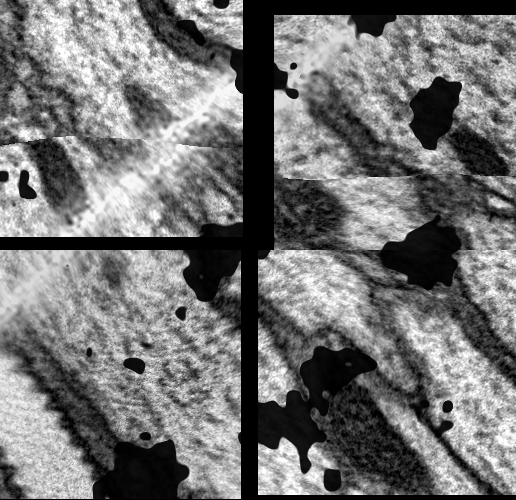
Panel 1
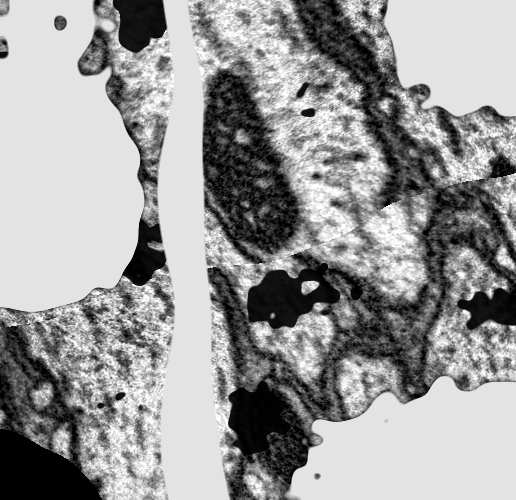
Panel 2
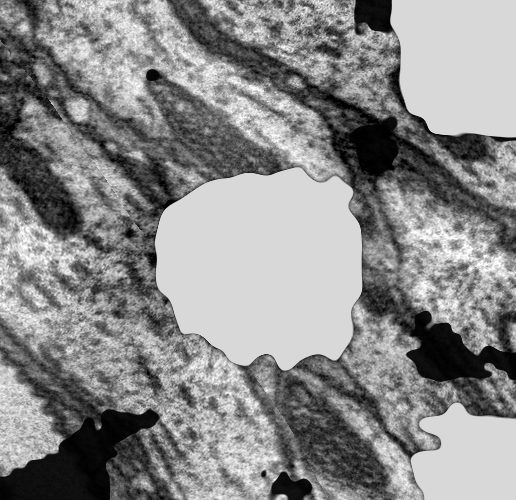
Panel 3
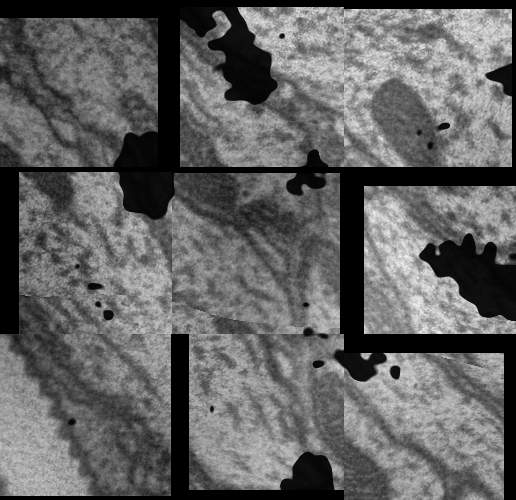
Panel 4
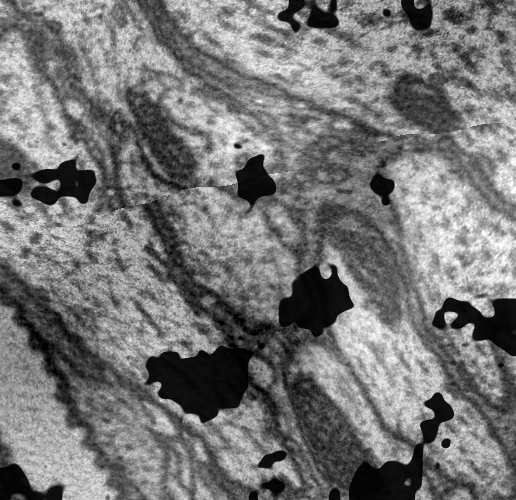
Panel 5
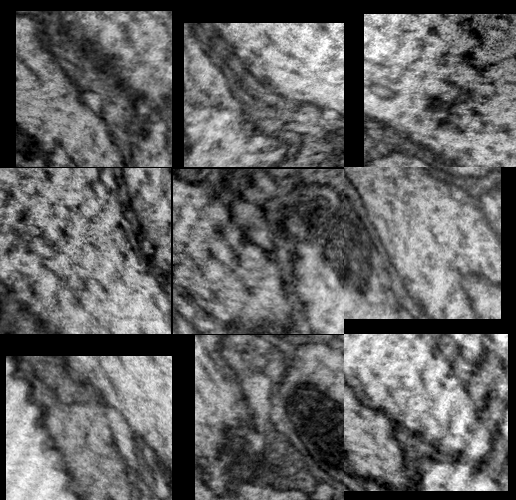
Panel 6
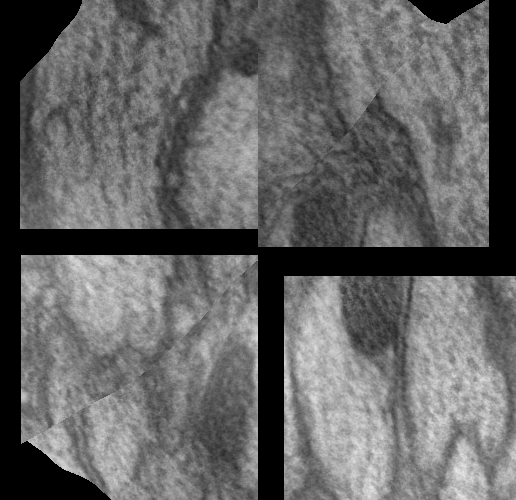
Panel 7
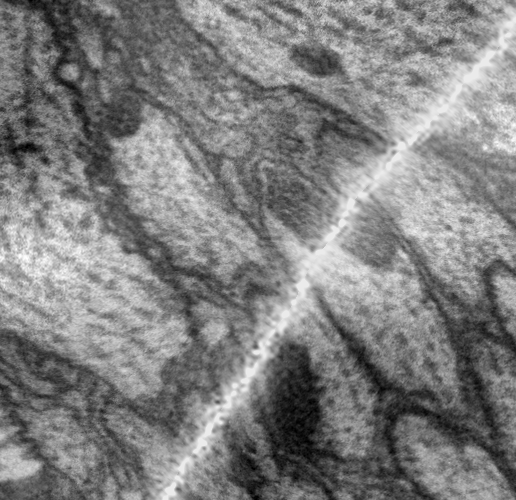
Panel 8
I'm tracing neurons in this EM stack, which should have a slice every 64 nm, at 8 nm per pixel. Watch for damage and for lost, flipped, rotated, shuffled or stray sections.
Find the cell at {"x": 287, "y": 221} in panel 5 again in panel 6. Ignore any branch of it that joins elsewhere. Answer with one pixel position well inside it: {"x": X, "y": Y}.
{"x": 251, "y": 217}

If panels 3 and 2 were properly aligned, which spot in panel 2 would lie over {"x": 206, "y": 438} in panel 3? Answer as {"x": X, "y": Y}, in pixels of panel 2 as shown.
{"x": 129, "y": 356}

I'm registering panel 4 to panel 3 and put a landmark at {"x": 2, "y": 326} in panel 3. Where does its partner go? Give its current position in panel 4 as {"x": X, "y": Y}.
{"x": 32, "y": 313}

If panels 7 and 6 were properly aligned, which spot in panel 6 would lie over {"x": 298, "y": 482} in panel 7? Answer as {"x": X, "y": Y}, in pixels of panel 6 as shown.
{"x": 379, "y": 426}

